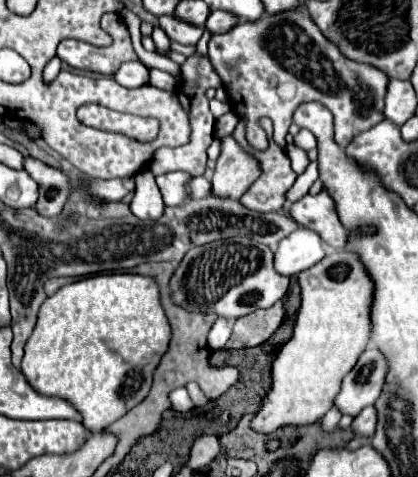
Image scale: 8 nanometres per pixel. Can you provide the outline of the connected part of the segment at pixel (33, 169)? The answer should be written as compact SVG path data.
M31 157L25 159L25 169L39 185L39 199L35 203L35 211L43 217L59 215L71 195L69 177L63 171L47 167L45 163L35 161Z

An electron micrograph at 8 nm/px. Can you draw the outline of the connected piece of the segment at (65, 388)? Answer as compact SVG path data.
M133 273L85 277L63 285L55 295L45 299L39 309L37 325L25 345L21 371L39 393L57 395L73 403L83 415L87 431L101 431L147 397L153 383L153 371L167 351L169 341L171 325L161 305L159 285L153 277Z

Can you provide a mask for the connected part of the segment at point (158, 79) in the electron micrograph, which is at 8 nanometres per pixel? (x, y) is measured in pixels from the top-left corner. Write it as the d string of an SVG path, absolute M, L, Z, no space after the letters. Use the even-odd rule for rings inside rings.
M151 69L151 85L163 91L175 91L175 79L173 75L159 71L159 69Z

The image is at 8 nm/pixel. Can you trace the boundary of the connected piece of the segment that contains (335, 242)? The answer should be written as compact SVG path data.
M321 189L319 195L305 195L297 203L291 203L289 215L295 219L297 225L317 231L321 239L335 249L345 249L349 237L357 233L341 225L339 215L335 213L335 203L327 189Z

